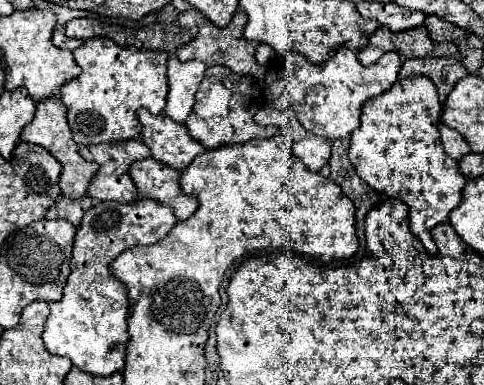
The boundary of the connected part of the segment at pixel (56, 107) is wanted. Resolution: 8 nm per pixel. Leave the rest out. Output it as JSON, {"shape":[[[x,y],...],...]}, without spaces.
{"shape":[[[51,98],[45,102],[37,104],[37,112],[35,118],[29,126],[25,126],[25,130],[21,132],[21,140],[23,142],[31,142],[31,144],[39,144],[43,146],[47,152],[51,152],[63,166],[61,176],[59,176],[59,188],[61,188],[61,196],[63,198],[83,198],[87,194],[87,188],[97,172],[97,162],[87,162],[81,154],[77,144],[71,138],[71,128],[67,124],[67,114],[65,114],[65,106],[59,98]]]}

